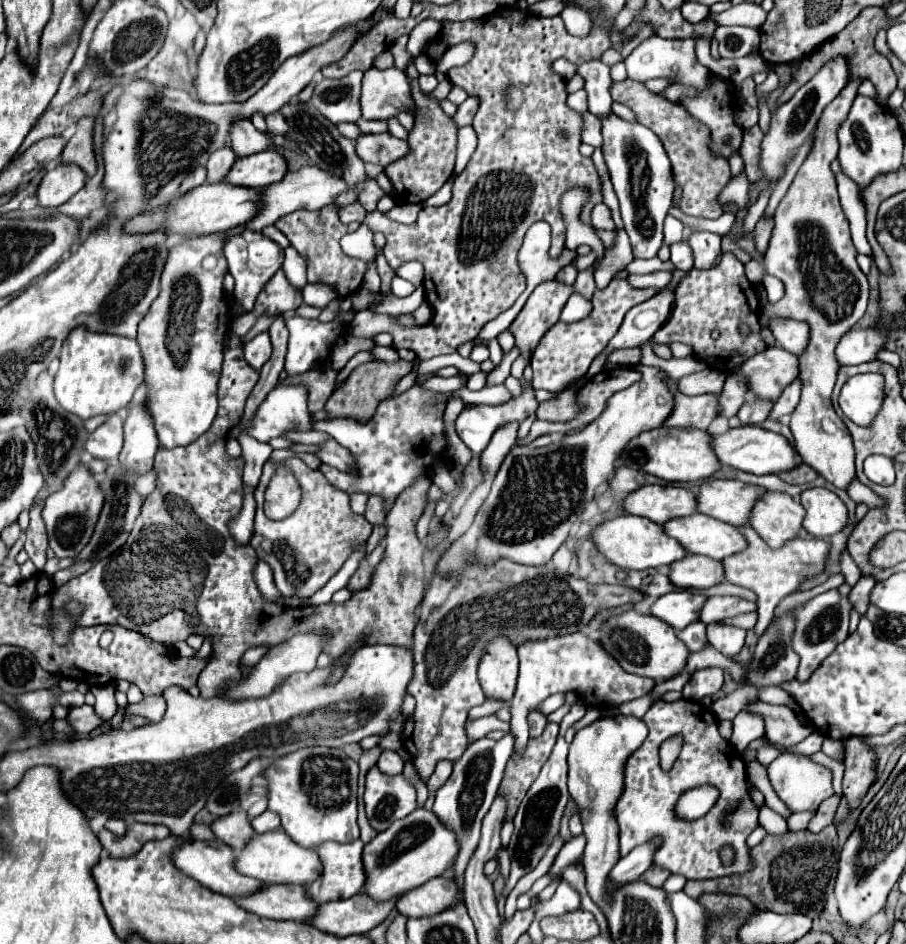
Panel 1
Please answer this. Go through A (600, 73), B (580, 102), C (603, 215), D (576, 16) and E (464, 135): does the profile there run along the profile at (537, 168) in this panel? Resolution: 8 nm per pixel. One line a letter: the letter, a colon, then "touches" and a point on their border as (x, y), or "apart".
A: touches (589, 61)
B: touches (571, 106)
C: touches (591, 211)
D: touches (571, 33)
E: touches (474, 150)

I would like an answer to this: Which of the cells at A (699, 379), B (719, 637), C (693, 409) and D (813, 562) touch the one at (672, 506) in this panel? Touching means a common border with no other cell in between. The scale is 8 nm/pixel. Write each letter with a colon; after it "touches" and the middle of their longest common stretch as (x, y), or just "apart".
A: apart
B: apart
C: apart
D: apart

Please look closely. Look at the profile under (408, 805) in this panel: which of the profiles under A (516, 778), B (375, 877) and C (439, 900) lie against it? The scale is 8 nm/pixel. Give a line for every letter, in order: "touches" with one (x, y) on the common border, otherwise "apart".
A: apart
B: touches (396, 820)
C: apart

